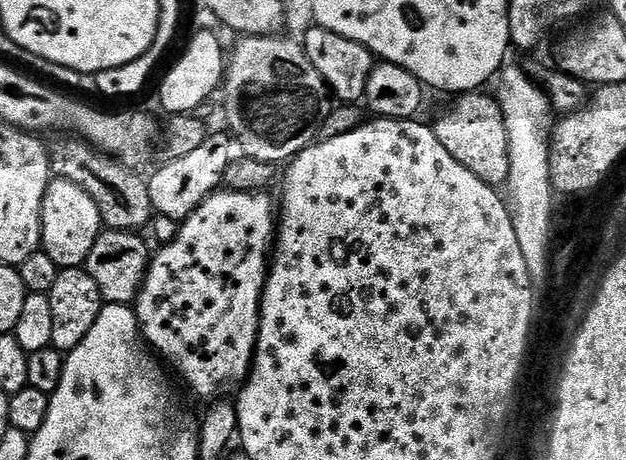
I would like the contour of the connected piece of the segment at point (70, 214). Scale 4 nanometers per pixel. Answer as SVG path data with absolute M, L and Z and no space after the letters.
M51 178L42 206L41 250L46 252L60 269L82 267L88 253L92 253L92 245L96 245L96 237L102 234L103 230L100 209L84 189L80 189L80 185L74 185L72 181Z

